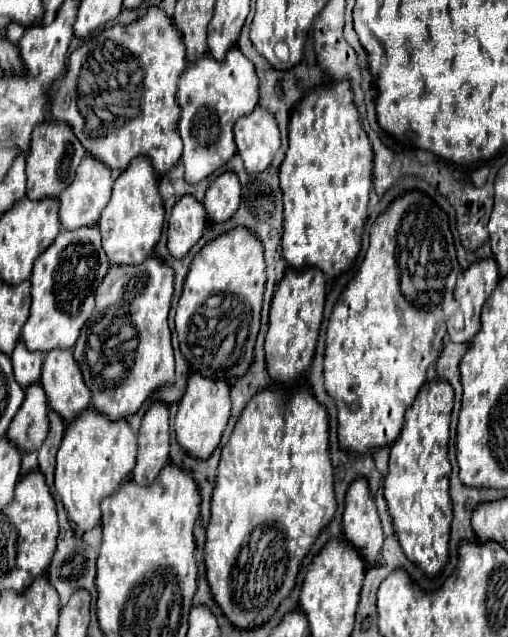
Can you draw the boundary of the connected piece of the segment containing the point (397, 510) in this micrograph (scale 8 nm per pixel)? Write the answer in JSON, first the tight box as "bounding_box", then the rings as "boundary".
{"bounding_box":[385,382,453,576],"boundary":[[[447,382],[425,384],[405,414],[399,438],[391,446],[389,474],[385,478],[385,500],[393,518],[395,534],[407,558],[435,576],[447,562],[449,524],[453,518],[449,496],[451,464],[447,458],[449,422],[453,410],[453,388]]]}

